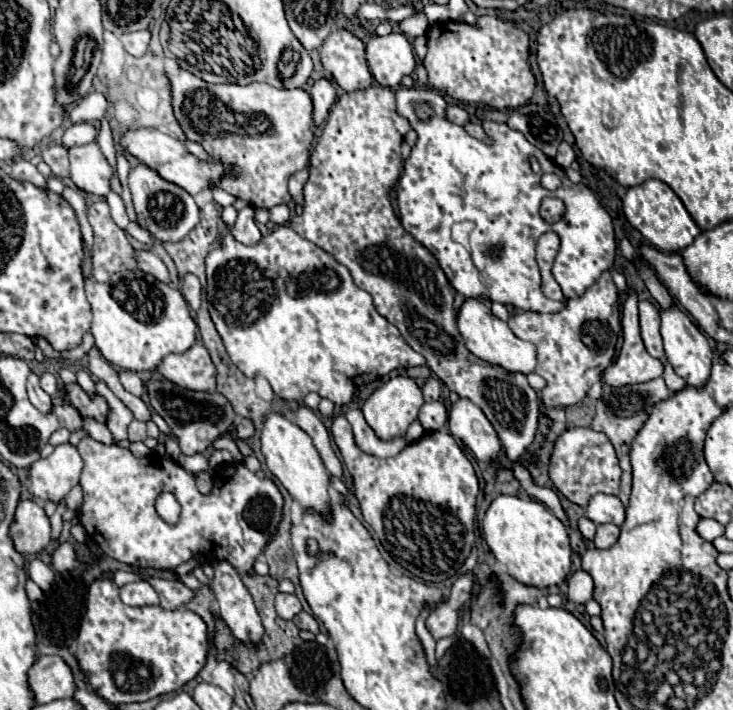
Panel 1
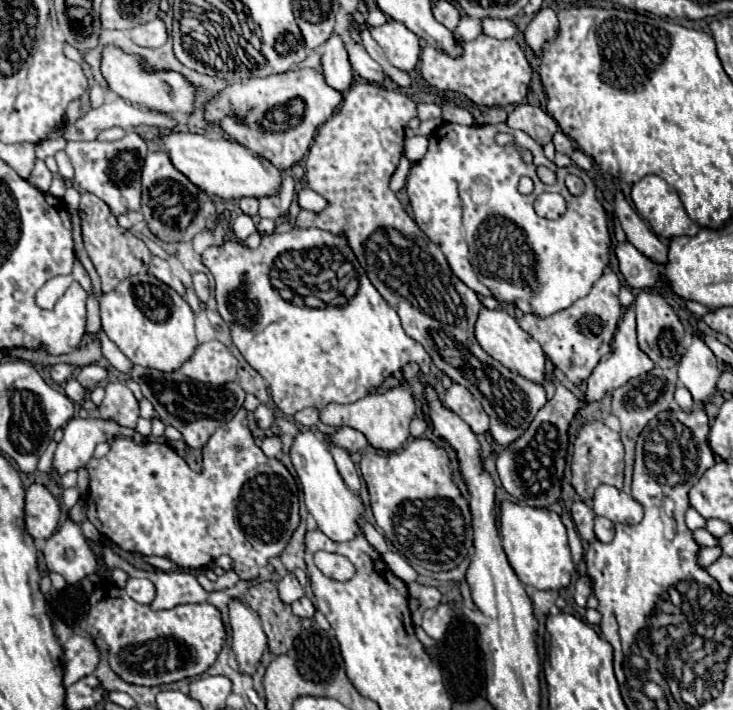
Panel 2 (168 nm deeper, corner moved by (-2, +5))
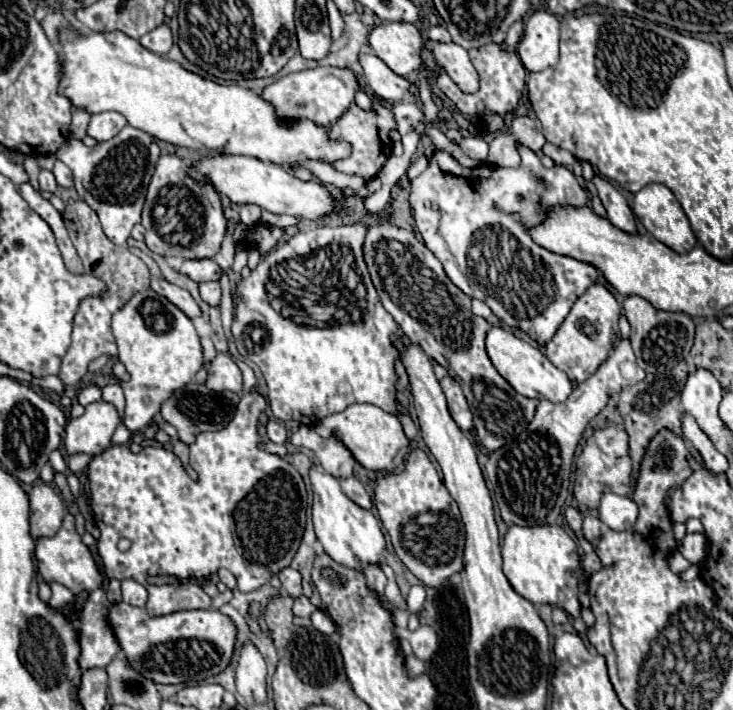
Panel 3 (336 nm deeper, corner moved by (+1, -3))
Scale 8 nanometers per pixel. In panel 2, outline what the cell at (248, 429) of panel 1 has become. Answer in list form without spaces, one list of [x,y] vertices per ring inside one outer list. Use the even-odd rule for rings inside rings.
[[[258,405],[258,409],[254,411],[254,419],[256,419],[256,425],[258,425],[260,429],[268,429],[268,427],[272,427],[274,415],[272,415],[272,411],[270,411],[268,407]]]

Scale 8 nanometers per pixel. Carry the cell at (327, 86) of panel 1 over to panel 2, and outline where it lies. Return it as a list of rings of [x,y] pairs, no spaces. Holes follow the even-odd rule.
[[[336,33],[322,45],[322,75],[336,91],[346,91],[354,81],[344,43]]]

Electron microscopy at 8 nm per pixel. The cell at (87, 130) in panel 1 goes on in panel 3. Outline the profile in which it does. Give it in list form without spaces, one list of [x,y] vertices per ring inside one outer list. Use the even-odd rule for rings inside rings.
[[[115,111],[97,113],[91,117],[87,135],[91,135],[97,141],[107,141],[107,139],[113,139],[125,125],[127,125],[127,119],[121,113],[115,113]]]

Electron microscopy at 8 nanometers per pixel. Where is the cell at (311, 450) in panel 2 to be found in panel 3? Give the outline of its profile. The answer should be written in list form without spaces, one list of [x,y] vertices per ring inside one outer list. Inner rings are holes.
[[[311,469],[311,483],[313,483],[313,525],[319,543],[323,545],[325,553],[339,565],[355,569],[355,571],[365,571],[369,563],[377,563],[379,567],[387,563],[385,557],[385,535],[381,531],[379,519],[367,511],[361,509],[357,503],[353,503],[339,487],[339,481],[321,471],[321,469]]]

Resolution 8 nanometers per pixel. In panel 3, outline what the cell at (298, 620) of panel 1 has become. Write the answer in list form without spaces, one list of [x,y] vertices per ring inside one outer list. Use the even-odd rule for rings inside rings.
[[[299,595],[295,601],[293,601],[293,615],[297,617],[309,617],[317,607],[305,597],[305,595]]]

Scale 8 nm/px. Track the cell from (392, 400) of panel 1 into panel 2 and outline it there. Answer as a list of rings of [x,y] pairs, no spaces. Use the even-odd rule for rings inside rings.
[[[402,381],[402,385],[398,387],[392,387],[384,393],[370,393],[362,401],[356,401],[350,405],[330,403],[320,411],[320,419],[322,423],[332,425],[332,427],[344,427],[344,425],[354,427],[366,435],[372,447],[382,449],[382,451],[394,451],[406,443],[410,435],[408,425],[414,413],[416,413],[416,401],[412,395],[412,387],[406,381]]]

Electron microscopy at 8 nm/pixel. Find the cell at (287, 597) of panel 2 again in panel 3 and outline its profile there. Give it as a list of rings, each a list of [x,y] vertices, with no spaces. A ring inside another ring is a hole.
[[[285,567],[279,571],[279,579],[281,579],[281,585],[283,589],[295,599],[301,595],[301,573],[291,569],[291,567]]]

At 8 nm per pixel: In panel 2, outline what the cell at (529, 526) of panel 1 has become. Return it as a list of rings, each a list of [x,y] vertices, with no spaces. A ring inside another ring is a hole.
[[[506,499],[500,503],[500,537],[504,553],[522,583],[536,589],[556,589],[556,591],[570,585],[576,567],[570,555],[566,527],[562,525],[558,513],[554,513],[552,521],[548,509]]]

